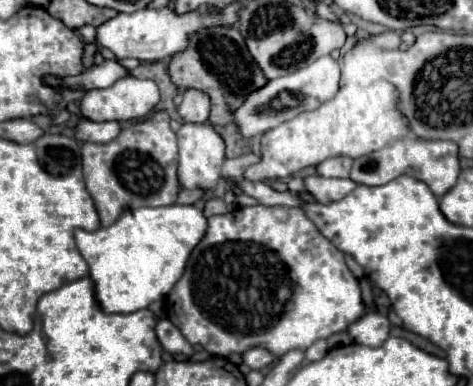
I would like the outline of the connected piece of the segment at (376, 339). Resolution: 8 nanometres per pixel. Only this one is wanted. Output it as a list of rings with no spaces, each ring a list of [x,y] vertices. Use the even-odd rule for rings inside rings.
[[[367,312],[355,324],[349,326],[349,336],[353,342],[363,346],[381,346],[389,338],[389,320],[379,312]]]

